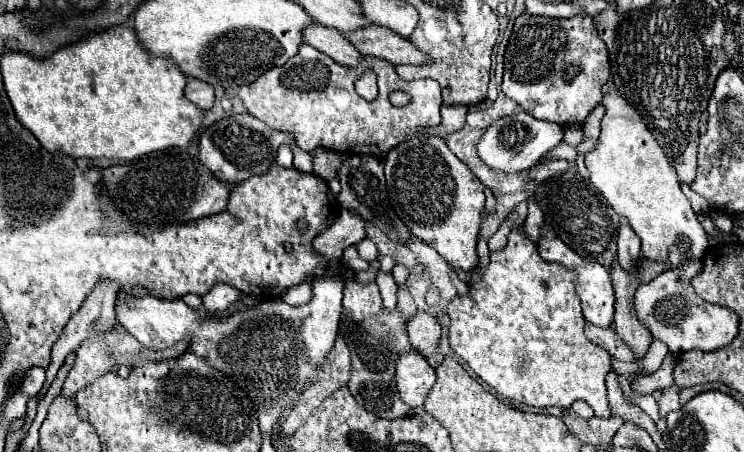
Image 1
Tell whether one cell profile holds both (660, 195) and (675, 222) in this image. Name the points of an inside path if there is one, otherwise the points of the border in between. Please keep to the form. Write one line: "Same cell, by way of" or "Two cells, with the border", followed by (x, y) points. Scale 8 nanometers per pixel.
Same cell, by way of (661, 209)

